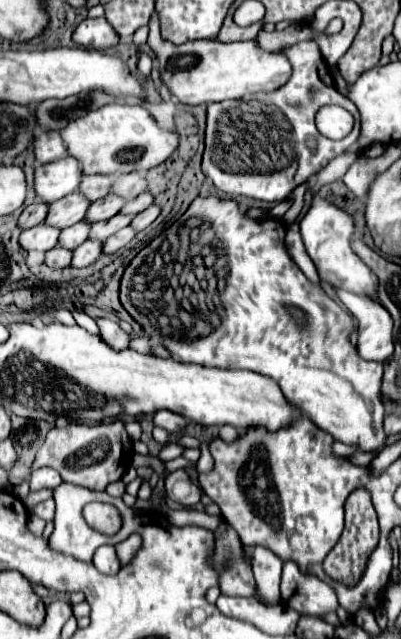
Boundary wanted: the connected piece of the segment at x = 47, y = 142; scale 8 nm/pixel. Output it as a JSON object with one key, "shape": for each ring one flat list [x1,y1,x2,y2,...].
{"shape":[[60,132,38,134,32,142,32,148,34,148,34,156,40,164,54,162,54,160,60,160,66,156,66,148,64,148,64,142,60,138]]}

